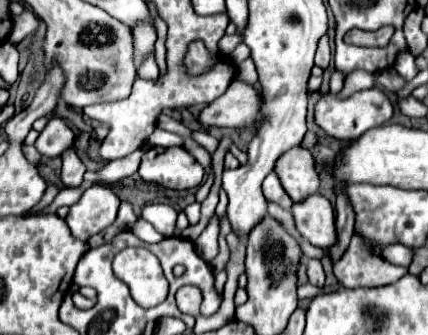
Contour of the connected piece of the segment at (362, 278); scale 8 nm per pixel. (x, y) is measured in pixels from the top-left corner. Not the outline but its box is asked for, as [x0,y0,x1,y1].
[333,232,407,288]

